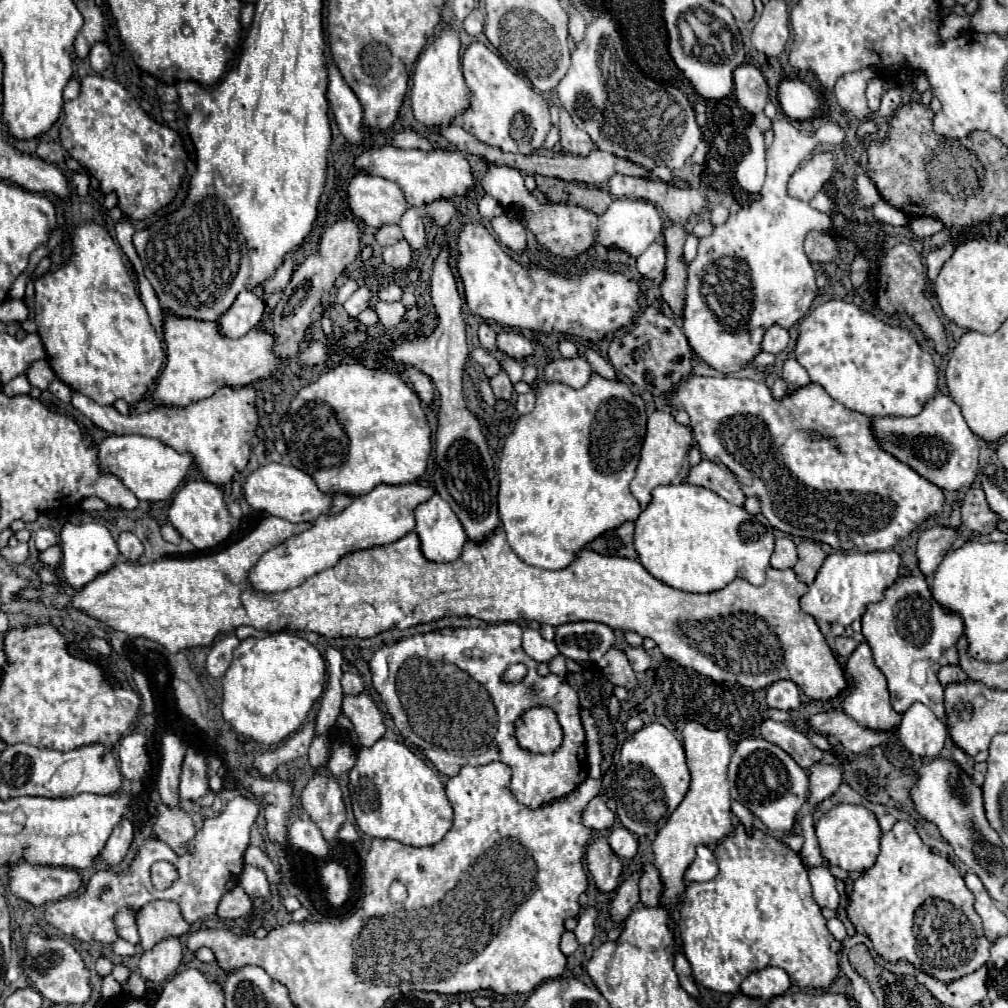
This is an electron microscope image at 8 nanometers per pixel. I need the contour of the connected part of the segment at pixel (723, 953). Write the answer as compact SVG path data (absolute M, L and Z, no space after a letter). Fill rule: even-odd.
M738 824L714 850L718 860L718 876L710 882L692 882L686 886L686 896L680 904L680 920L676 934L682 942L684 954L692 966L692 976L704 988L736 994L740 982L754 970L768 966L788 972L792 984L798 988L822 988L828 990L838 976L838 956L832 954L830 942L834 936L826 928L826 918L820 906L812 898L808 868L802 856L788 848L782 840L752 828L752 834Z

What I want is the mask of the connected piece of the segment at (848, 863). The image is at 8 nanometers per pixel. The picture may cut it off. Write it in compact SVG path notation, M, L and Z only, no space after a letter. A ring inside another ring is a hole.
M840 804L826 812L818 824L816 824L816 836L820 842L822 856L848 872L864 872L874 866L878 854L880 854L880 826L876 816L866 810L864 806L852 806L852 804Z

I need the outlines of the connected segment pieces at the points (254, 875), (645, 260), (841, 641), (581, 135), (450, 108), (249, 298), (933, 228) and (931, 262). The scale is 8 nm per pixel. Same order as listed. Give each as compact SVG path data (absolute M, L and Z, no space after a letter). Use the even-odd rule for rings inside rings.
M244 866L240 876L240 886L248 892L252 900L266 900L270 896L270 884L266 880L266 874L254 866Z
M658 242L650 244L648 250L642 256L638 256L638 260L636 260L638 272L648 280L654 280L654 278L662 276L664 274L664 264L666 264L666 250Z
M836 638L836 652L844 658L848 658L856 650L858 642L854 638Z
M564 108L560 110L560 144L564 152L576 154L576 156L588 154L596 148L592 138L572 122L570 114Z
M450 24L444 26L444 30L436 38L436 42L426 46L426 50L420 54L414 76L412 76L410 100L412 100L414 118L426 126L444 128L444 126L452 124L458 116L462 116L462 112L466 112L466 108L470 104L470 90L462 76L460 40L458 40L456 32L450 28Z
M244 290L238 294L230 312L226 312L226 316L222 316L218 320L218 324L220 324L222 332L226 332L228 336L242 338L244 334L248 334L250 330L254 330L258 326L258 322L264 316L264 308L266 308L266 304L258 294Z
M926 216L916 218L916 220L912 220L912 222L910 222L910 230L912 230L912 234L916 234L916 236L920 236L920 238L932 236L932 234L940 232L942 228L944 228L944 224L942 224L940 220L926 218Z
M946 242L942 248L936 248L936 250L932 250L930 254L928 254L928 258L926 258L926 268L928 268L928 288L930 288L930 294L932 296L936 296L934 294L934 280L936 280L936 276L938 276L938 272L940 272L940 268L942 268L942 264L950 258L950 254L954 252L954 242Z

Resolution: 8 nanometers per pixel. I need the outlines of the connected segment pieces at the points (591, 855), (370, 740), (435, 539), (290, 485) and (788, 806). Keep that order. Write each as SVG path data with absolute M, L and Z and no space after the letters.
M604 836L596 838L588 846L586 864L588 864L588 872L592 874L592 878L596 882L596 888L600 892L614 892L618 888L622 864Z
M344 694L342 714L354 724L362 746L372 746L384 736L384 718L368 694Z
M438 494L416 506L416 534L420 536L424 556L434 562L454 562L468 540L450 504Z
M266 464L252 472L244 484L244 496L254 510L284 518L288 522L314 522L330 510L334 498L334 494L322 492L310 474L284 464Z
M746 738L736 744L728 766L730 796L744 804L772 832L790 832L796 814L808 798L808 774L780 746L764 738Z

